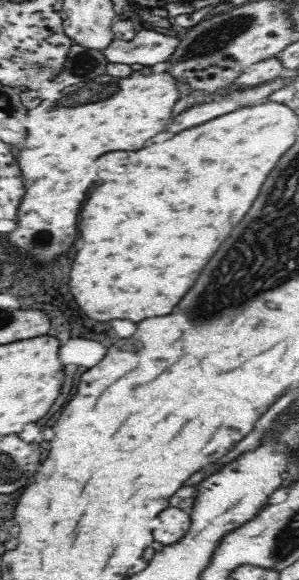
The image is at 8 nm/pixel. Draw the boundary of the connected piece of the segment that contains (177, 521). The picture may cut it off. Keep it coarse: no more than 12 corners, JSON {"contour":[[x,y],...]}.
{"contour":[[167,508],[153,532],[163,546],[181,540],[191,524],[190,510]]}

